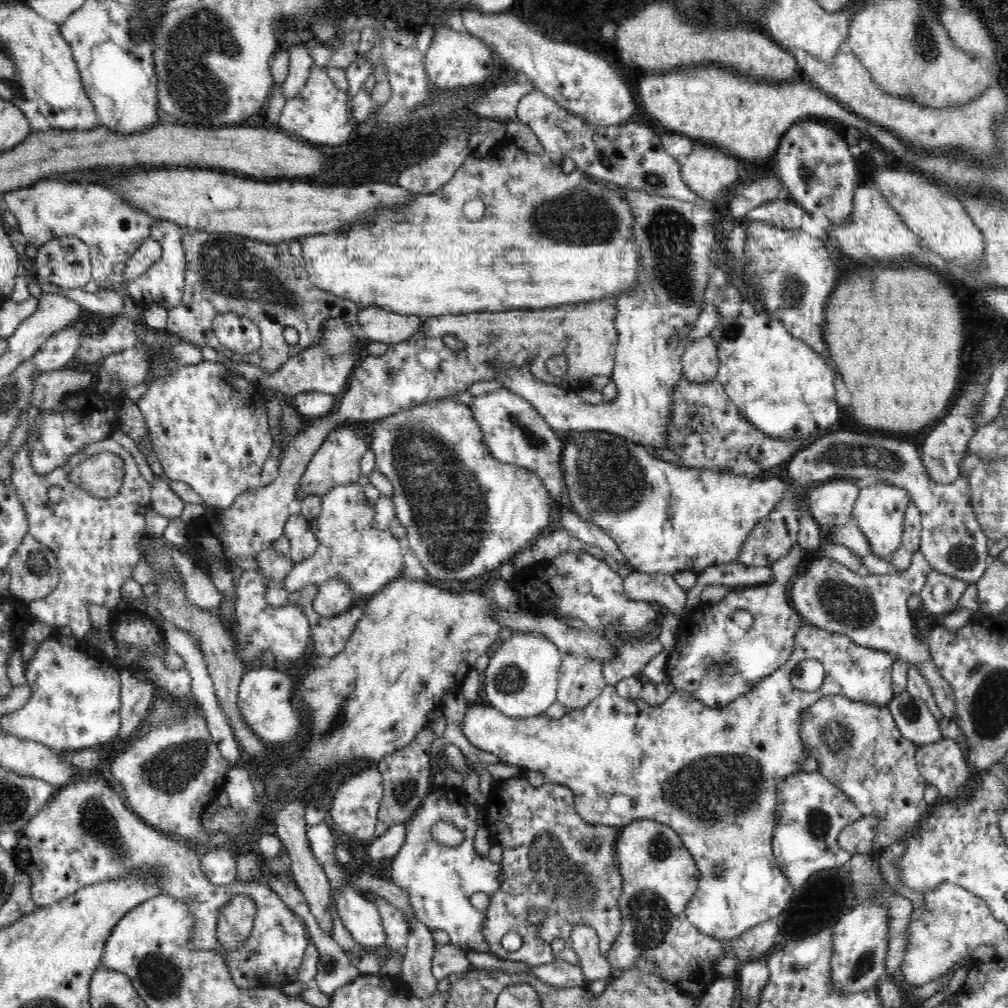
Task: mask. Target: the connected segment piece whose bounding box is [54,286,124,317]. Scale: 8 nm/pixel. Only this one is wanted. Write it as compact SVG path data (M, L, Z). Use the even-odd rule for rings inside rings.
M58 286L55 288L54 293L62 294L71 301L76 302L84 310L90 310L90 312L100 312L106 316L114 316L120 314L124 310L124 301L120 293L116 290L99 288L94 293L89 293L81 288L74 288L74 290L68 290Z

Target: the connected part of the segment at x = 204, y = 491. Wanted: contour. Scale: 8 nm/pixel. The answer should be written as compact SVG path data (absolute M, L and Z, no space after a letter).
M204 359L193 365L180 365L161 379L152 379L146 392L137 400L137 405L165 476L170 481L180 480L189 484L208 507L226 509L239 494L262 485L263 464L266 464L272 450L266 402L263 388L227 369L222 362Z

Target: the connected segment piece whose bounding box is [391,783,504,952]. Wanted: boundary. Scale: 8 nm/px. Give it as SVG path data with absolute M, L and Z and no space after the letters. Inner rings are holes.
M448 783L433 785L420 807L417 814L406 822L405 841L391 863L391 881L406 890L415 918L432 932L444 930L449 934L450 944L466 951L488 951L488 943L482 934L487 909L478 911L470 903L470 896L485 892L491 899L501 885L498 874L504 872L501 863L494 863L474 850L478 830L476 819L481 811L469 801L463 787ZM440 821L464 833L464 840L458 846L442 844L432 836L432 826Z

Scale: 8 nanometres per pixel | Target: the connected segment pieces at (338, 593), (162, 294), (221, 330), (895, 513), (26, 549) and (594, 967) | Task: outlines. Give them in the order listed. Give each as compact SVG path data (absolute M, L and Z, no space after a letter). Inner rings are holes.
M330 578L328 582L319 585L312 607L316 614L332 618L353 608L354 596L352 589L341 578Z
M156 220L151 228L151 237L157 240L162 247L161 257L152 266L143 272L140 278L128 282L128 291L136 299L140 308L148 305L160 305L166 308L176 306L182 300L185 278L183 277L186 262L182 235L186 233L175 222Z
M220 313L213 320L214 335L222 347L240 355L254 354L261 346L258 325L247 316L236 313Z
M877 483L859 490L852 514L866 535L866 539L869 540L872 553L875 556L888 559L891 562L892 554L903 545L905 512L910 501L911 499L904 488L889 483Z
M26 534L10 558L10 596L22 603L43 600L59 583L58 561L50 548Z
M578 924L572 930L573 947L579 956L579 966L584 973L585 987L597 980L609 980L611 964L599 952L599 938L591 926Z

